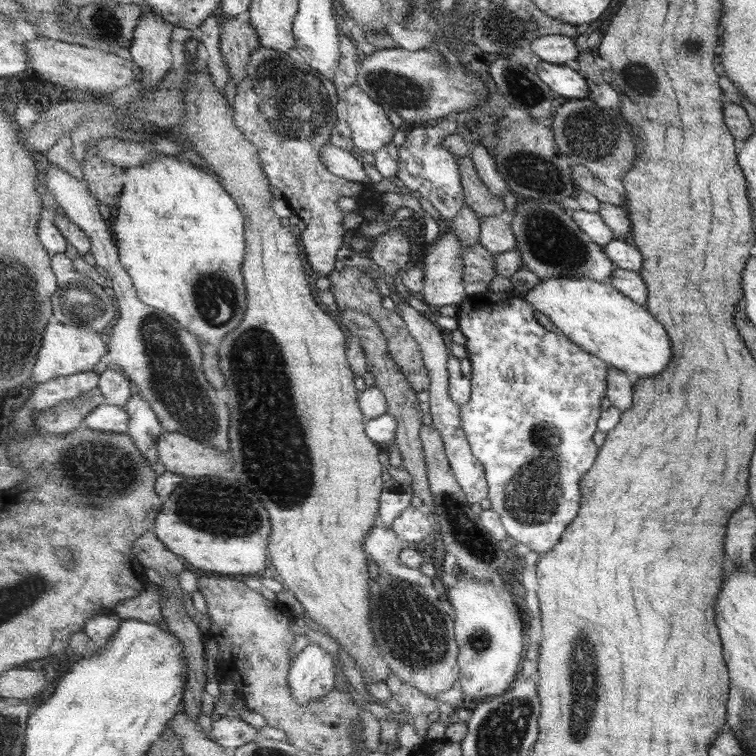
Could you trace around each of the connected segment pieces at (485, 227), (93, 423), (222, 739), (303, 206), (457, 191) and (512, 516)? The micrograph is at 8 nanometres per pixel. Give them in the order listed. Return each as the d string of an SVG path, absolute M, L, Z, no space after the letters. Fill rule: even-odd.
M489 216L482 220L481 244L494 255L505 253L518 247L512 224L505 216Z
M103 402L87 415L84 425L95 431L124 434L129 431L129 419L125 406Z
M225 716L213 721L211 733L215 742L231 752L261 736L257 729L238 716Z
M263 46L251 53L247 72L247 77L239 81L234 98L235 123L245 133L245 137L258 147L263 169L274 191L289 202L294 213L307 225L300 237L303 247L307 247L307 261L311 262L311 269L315 270L317 277L328 277L335 270L337 254L345 244L345 236L349 234L349 230L343 226L345 212L339 210L339 198L357 198L365 190L357 182L332 174L322 162L324 147L329 144L331 132L339 120L337 104L341 99L340 90L333 79L323 76L315 67L309 68L307 64L299 62L297 68L297 60L293 60L289 53Z
M459 117L443 118L439 123L418 127L406 133L404 143L399 147L400 164L398 179L408 191L417 191L426 197L445 220L452 220L466 204L461 172L457 158L441 145L443 137L463 132Z
M492 292L469 295L457 310L458 328L466 337L463 344L467 351L467 358L472 366L472 397L468 403L462 405L461 420L462 428L470 442L474 455L483 463L486 470L486 477L490 486L488 499L491 508L495 509L501 516L502 522L509 531L511 538L519 543L524 543L531 550L536 551L540 556L551 552L561 542L563 533L573 524L575 518L579 516L583 495L581 494L581 478L595 464L599 456L600 447L593 442L593 434L598 431L599 418L602 417L603 410L601 402L603 397L607 397L607 376L609 376L608 362L605 362L590 351L583 350L578 343L573 342L567 335L559 330L551 332L547 330L537 318L535 318L535 306L521 295L511 292Z

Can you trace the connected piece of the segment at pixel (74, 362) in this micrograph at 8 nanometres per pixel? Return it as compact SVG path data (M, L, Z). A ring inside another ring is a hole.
M59 321L49 323L39 350L38 361L31 380L38 387L45 382L83 371L95 370L105 354L109 354L109 344L103 340L103 334L95 329L63 324Z

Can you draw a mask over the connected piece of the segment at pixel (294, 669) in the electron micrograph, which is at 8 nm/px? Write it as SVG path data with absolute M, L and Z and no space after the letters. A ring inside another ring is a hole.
M308 641L307 646L292 661L289 674L289 685L294 690L294 696L299 703L307 705L311 702L322 702L331 692L335 690L337 682L337 664L335 658L317 644Z

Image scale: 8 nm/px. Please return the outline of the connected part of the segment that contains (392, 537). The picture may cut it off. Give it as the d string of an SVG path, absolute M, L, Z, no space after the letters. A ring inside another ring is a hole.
M381 520L365 537L365 551L369 554L370 561L375 560L381 566L382 572L387 570L387 574L409 583L433 584L431 576L423 574L419 569L409 568L401 562L401 551L404 545L405 540L393 528L385 527Z

